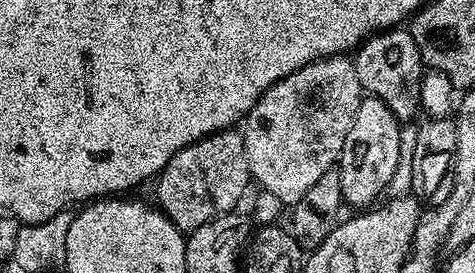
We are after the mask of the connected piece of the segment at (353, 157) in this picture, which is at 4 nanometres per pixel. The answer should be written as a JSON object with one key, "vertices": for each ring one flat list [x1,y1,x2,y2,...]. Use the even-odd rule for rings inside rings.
{"vertices":[[369,95,361,99,338,161,338,182,342,182,345,205,353,204,356,207,353,209,364,210,375,205,384,191,389,191,400,161,401,131,401,121,396,119,386,102]]}

